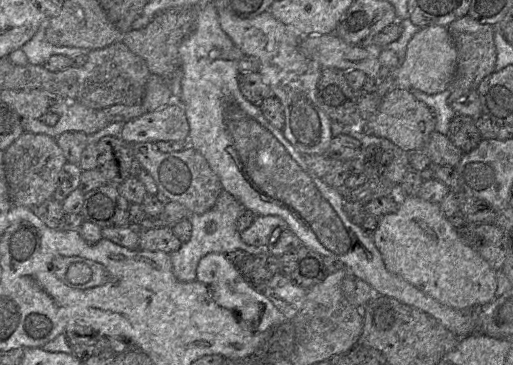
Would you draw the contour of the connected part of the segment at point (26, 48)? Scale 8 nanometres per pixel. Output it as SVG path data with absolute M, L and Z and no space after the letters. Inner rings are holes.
M45 24L40 26L35 35L21 49L25 53L29 64L42 66L53 55L73 57L80 54L87 55L90 51L83 48L57 47L50 44L45 37Z

